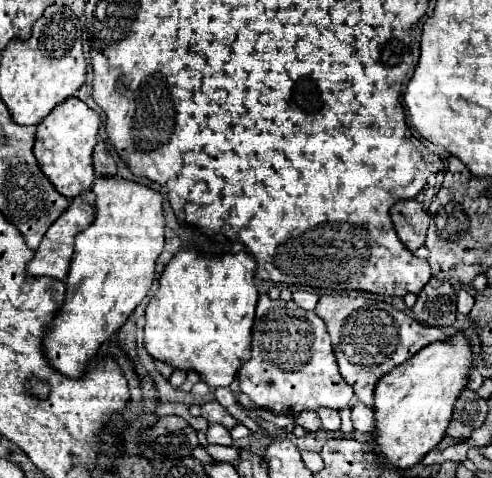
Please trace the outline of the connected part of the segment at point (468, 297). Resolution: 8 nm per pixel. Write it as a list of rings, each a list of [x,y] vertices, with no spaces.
[[[458,290],[458,312],[460,314],[470,314],[474,306],[474,296],[468,292],[468,290]]]

